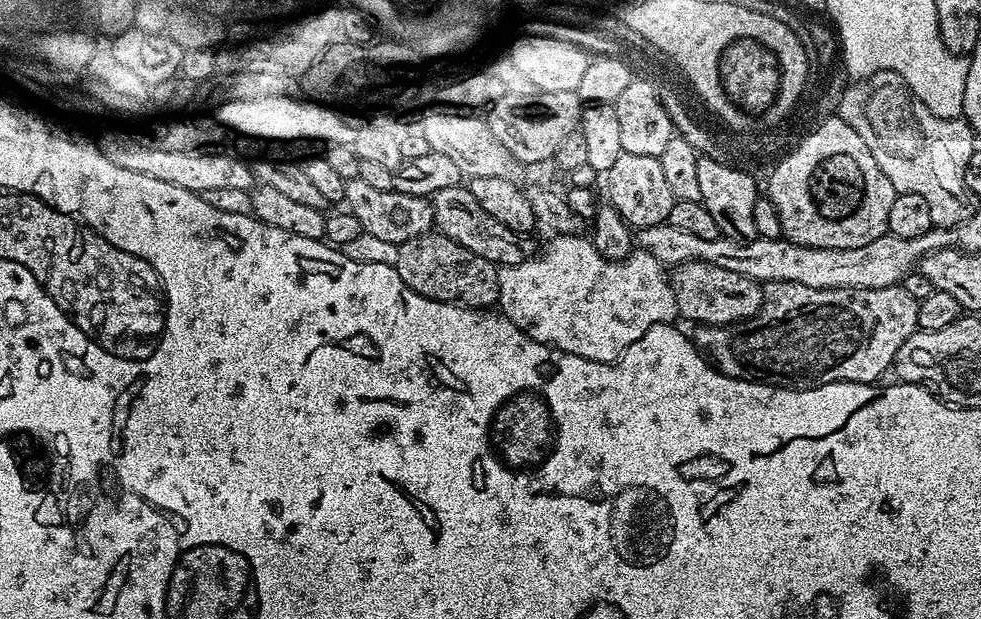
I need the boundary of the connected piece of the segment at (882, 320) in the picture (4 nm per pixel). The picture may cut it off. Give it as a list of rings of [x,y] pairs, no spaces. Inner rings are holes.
[[[777,280],[764,288],[764,305],[749,320],[739,320],[737,324],[702,324],[695,329],[694,343],[701,353],[722,374],[733,376],[739,380],[755,380],[761,384],[775,384],[782,388],[817,388],[823,384],[833,384],[839,380],[875,385],[879,381],[882,370],[893,367],[896,355],[906,338],[910,338],[918,329],[918,301],[910,298],[902,286],[895,288],[815,288],[802,286],[798,282]]]

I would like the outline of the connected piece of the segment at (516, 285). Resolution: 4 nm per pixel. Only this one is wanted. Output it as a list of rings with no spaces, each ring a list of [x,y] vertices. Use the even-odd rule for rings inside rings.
[[[583,235],[553,236],[547,241],[548,249],[545,250],[544,256],[536,256],[533,260],[532,257],[525,259],[523,264],[515,264],[513,268],[500,268],[498,271],[498,294],[500,295],[498,308],[506,319],[514,322],[514,326],[518,326],[530,338],[534,338],[538,342],[548,344],[550,347],[562,350],[566,354],[574,354],[603,364],[612,364],[620,359],[620,355],[626,349],[634,346],[634,342],[638,342],[638,338],[642,338],[642,334],[646,334],[646,330],[650,330],[650,326],[670,324],[677,319],[678,313],[674,302],[674,290],[665,265],[660,264],[658,258],[654,258],[649,252],[634,250],[628,255],[627,260],[607,260],[602,258],[602,254],[598,254],[595,243],[591,239],[584,239]]]

